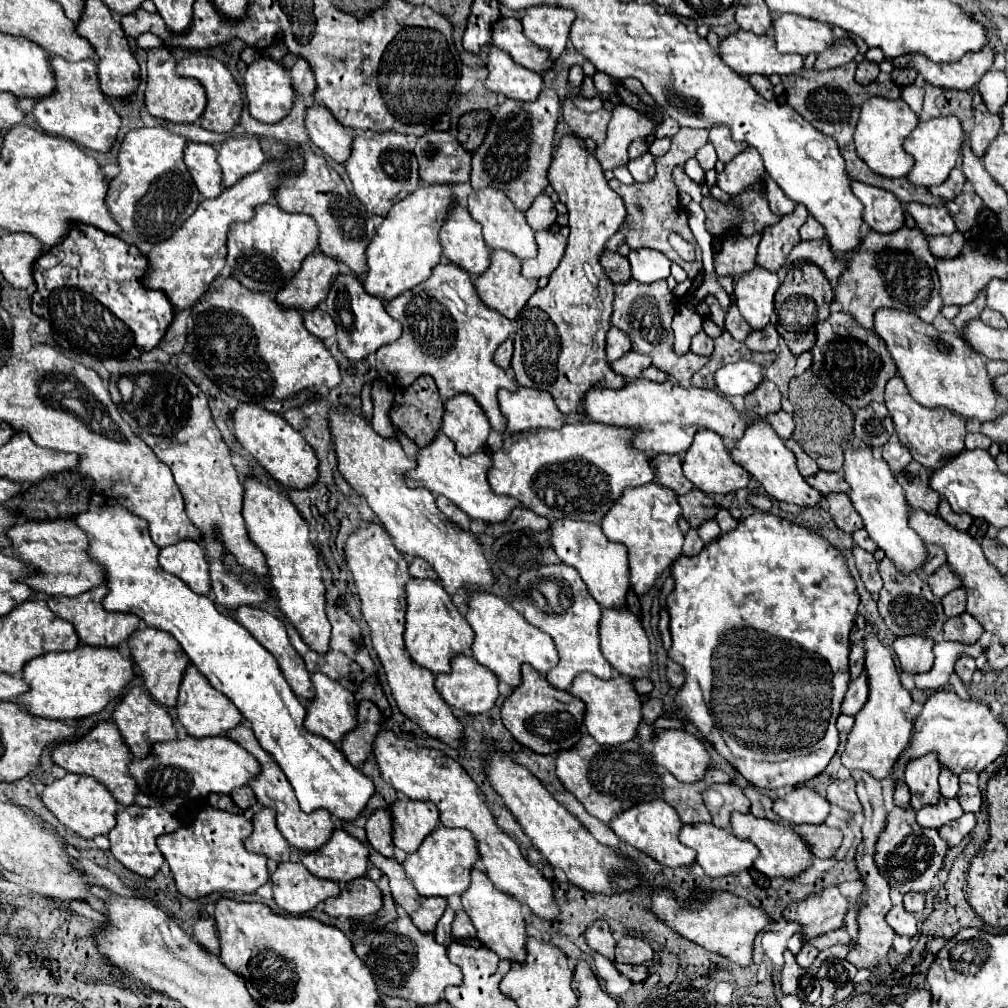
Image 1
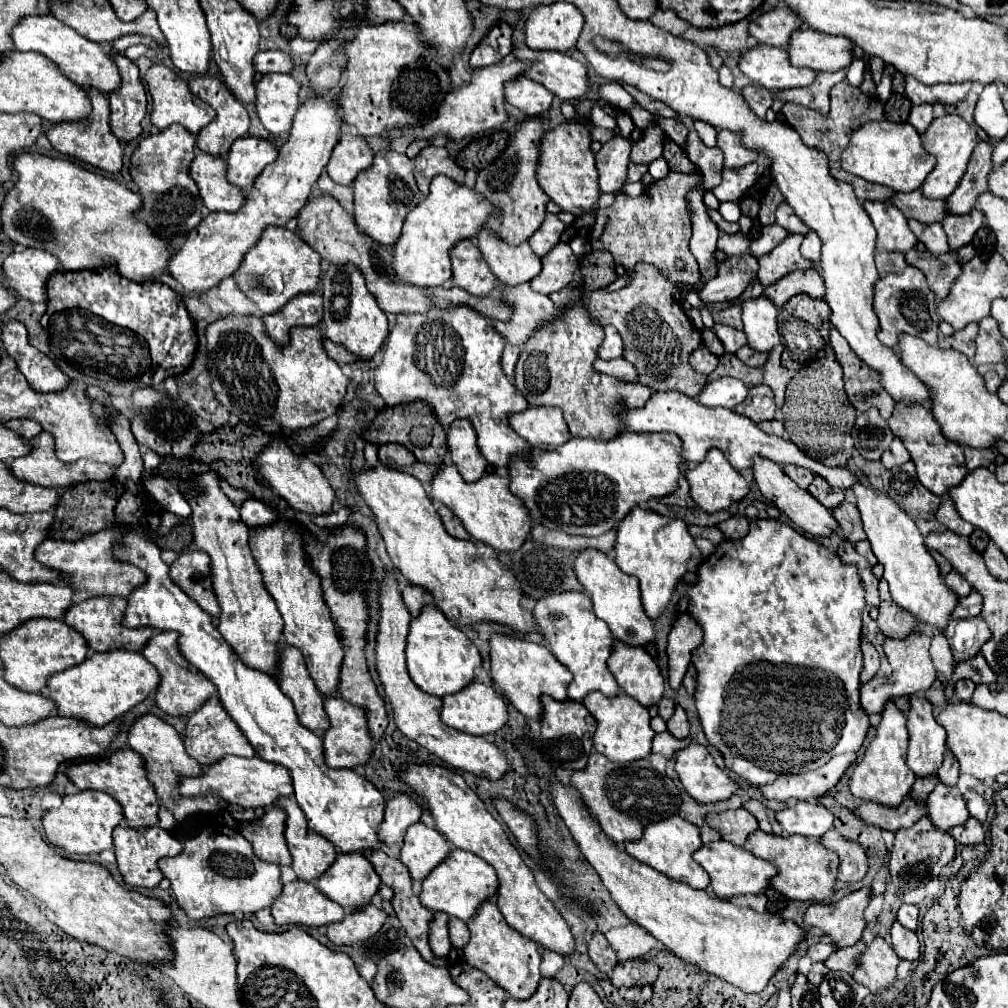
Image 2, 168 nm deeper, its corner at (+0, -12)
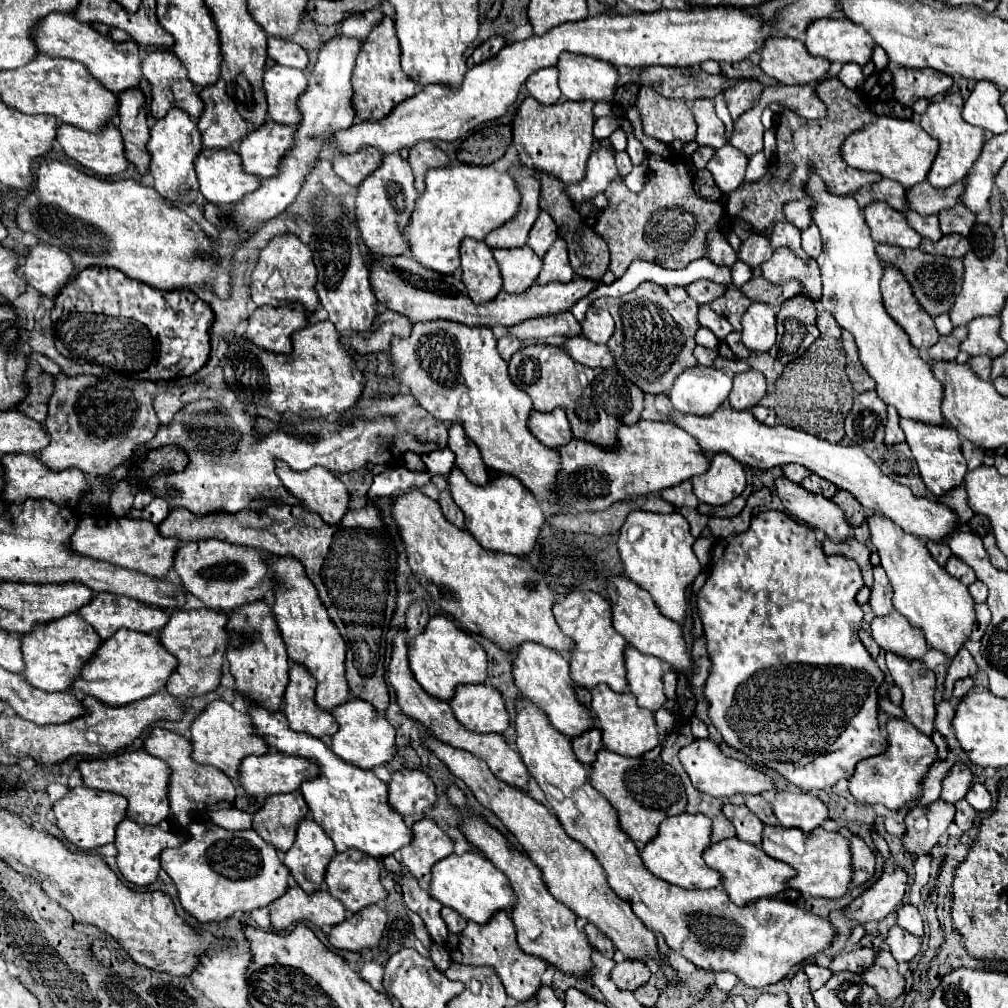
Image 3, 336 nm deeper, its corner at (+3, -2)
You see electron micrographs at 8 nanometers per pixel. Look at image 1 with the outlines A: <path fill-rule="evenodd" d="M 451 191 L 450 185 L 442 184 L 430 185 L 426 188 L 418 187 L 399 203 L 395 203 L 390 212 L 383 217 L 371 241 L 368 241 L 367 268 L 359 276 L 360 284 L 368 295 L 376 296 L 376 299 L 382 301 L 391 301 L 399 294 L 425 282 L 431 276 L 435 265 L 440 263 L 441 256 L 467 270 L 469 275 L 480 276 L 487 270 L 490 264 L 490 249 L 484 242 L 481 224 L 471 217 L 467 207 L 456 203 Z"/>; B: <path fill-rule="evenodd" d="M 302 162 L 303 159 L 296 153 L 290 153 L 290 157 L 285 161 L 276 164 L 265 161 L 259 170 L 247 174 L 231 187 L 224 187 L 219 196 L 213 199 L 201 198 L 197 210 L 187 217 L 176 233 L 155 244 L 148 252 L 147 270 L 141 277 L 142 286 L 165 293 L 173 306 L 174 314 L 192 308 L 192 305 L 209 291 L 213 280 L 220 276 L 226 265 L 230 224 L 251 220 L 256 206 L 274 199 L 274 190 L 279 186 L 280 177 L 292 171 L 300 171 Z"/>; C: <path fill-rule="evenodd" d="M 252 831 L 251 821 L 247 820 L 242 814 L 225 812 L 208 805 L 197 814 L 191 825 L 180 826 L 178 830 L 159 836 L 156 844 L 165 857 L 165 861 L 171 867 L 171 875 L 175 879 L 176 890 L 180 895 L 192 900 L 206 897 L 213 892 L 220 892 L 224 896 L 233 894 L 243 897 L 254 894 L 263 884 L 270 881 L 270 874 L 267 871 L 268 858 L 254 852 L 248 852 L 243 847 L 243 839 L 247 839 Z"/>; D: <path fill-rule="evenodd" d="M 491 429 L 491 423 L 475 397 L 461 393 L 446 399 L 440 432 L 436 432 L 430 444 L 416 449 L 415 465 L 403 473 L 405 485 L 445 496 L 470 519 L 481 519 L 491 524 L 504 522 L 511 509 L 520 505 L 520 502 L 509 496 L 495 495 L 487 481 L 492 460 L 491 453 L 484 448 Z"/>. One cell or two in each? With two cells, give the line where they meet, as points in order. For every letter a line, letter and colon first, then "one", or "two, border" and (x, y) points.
A: two, border (455, 203), (452, 202), (449, 205), (437, 233), (442, 255)
B: one
C: one
D: two, border (440, 431), (452, 441), (454, 448), (462, 455), (469, 455), (481, 448), (483, 449)

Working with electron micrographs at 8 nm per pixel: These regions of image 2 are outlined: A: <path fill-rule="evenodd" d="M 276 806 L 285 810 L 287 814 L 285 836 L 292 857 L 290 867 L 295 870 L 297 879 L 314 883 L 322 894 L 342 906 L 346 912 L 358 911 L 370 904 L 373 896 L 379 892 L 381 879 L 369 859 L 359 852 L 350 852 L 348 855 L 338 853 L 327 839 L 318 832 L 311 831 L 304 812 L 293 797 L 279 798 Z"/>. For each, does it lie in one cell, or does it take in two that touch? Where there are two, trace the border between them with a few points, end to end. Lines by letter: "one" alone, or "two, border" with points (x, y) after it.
A: two, border (337, 852), (335, 859), (313, 882)

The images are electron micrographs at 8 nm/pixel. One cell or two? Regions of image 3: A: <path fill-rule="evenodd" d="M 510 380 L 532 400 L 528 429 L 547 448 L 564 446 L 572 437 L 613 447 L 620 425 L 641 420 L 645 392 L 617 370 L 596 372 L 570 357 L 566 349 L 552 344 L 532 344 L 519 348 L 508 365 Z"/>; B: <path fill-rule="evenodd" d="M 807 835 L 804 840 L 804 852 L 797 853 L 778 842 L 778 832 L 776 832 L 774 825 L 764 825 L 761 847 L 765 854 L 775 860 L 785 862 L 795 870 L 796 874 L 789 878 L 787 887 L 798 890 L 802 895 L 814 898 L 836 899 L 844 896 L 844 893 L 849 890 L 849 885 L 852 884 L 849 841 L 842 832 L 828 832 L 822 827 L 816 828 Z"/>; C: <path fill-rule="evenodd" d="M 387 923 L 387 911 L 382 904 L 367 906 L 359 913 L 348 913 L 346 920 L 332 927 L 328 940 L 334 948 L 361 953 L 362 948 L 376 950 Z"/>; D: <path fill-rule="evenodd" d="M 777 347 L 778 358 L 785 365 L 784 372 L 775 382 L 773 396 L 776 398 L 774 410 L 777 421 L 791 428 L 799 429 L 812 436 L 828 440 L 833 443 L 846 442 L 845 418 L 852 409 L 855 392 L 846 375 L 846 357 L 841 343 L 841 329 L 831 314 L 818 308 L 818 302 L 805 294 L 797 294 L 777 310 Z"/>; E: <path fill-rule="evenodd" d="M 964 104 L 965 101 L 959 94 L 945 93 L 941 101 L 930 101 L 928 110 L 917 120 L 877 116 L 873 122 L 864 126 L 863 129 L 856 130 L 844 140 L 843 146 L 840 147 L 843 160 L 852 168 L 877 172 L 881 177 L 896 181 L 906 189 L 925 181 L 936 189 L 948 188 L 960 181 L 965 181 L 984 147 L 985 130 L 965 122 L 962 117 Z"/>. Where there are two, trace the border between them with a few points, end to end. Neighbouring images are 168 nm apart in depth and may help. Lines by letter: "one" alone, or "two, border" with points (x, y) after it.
A: two, border (533, 409), (549, 411), (555, 407), (562, 408), (566, 412), (573, 436)
B: one
C: one
D: two, border (818, 308), (816, 310), (815, 326), (819, 331), (819, 335), (797, 358), (785, 365)
E: two, border (917, 119), (919, 125), (938, 142), (938, 149), (927, 171), (926, 180)

